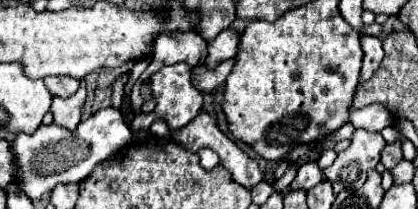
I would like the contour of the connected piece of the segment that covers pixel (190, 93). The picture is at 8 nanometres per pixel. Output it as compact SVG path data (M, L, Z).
M177 63L177 65L171 65L171 67L163 67L155 75L151 75L149 87L151 87L151 95L157 101L157 107L155 107L153 113L143 113L143 120L132 121L133 133L139 130L148 130L151 124L159 119L165 119L169 123L171 131L179 131L197 117L197 113L203 107L203 95L201 95L201 91L197 91L191 85L191 71L193 71L193 67L189 67L187 63Z

